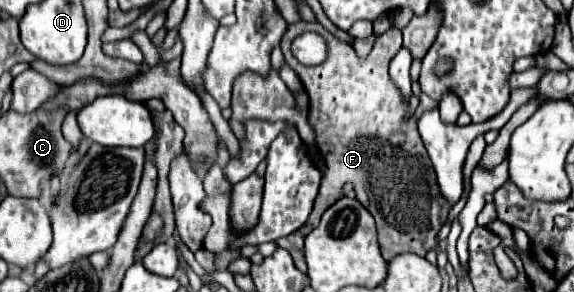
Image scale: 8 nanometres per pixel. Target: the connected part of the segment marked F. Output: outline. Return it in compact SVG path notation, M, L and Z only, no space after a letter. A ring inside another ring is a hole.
M302 20L288 26L280 48L286 64L300 76L310 98L310 124L316 132L318 148L326 160L326 174L308 222L298 232L280 238L276 244L292 254L298 270L306 272L304 238L318 226L320 220L316 218L322 218L324 210L344 196L344 184L352 182L356 198L376 220L384 260L388 262L404 252L420 254L420 228L442 228L450 206L444 198L440 198L436 174L418 134L416 120L410 118L404 122L408 104L402 102L402 96L388 74L390 60L402 48L402 32L398 28L390 28L376 38L368 58L358 58L350 44L334 38L322 24ZM302 32L316 32L326 40L328 58L322 64L302 68L292 56L290 44Z

